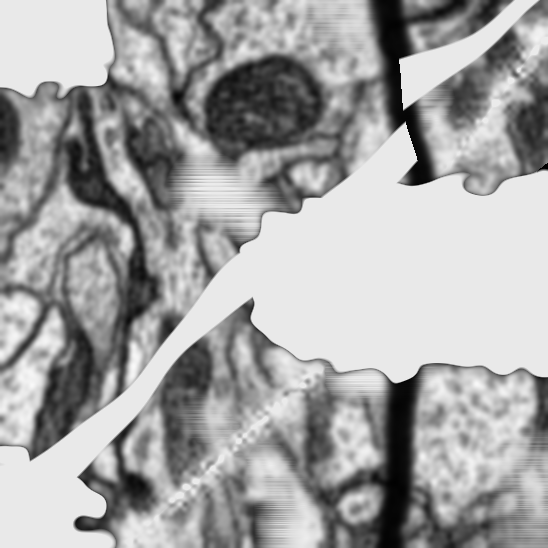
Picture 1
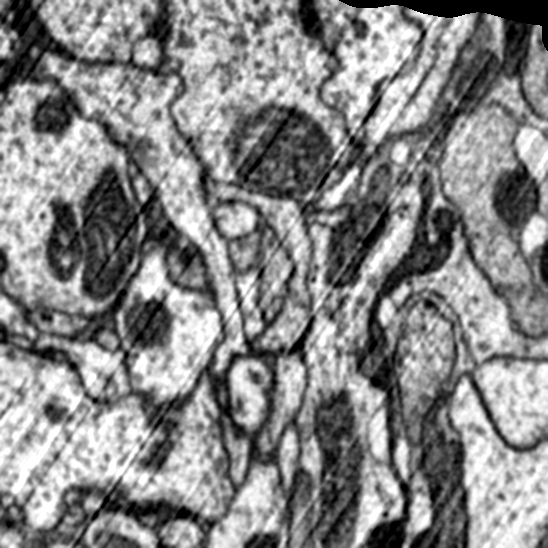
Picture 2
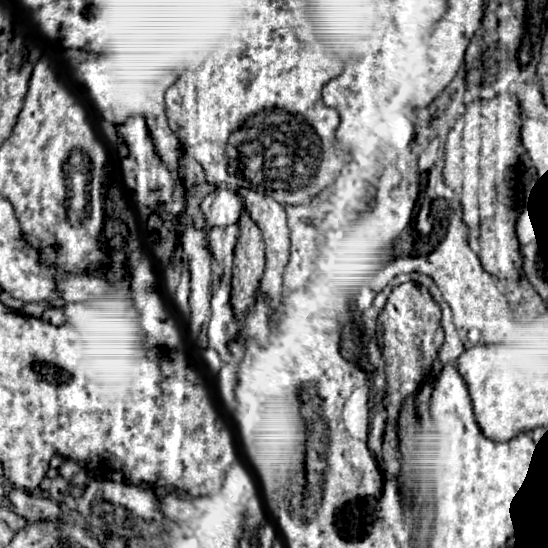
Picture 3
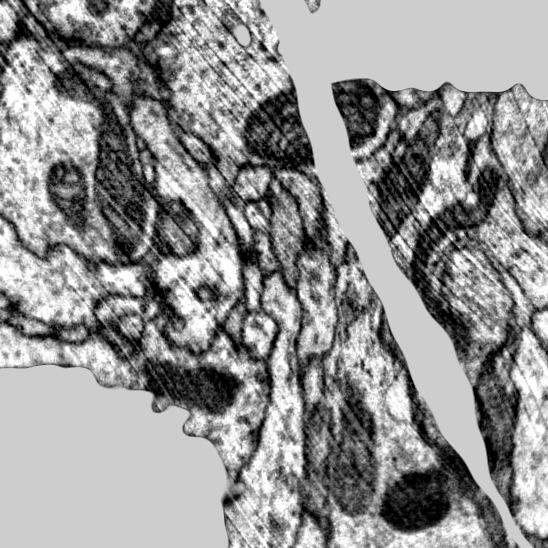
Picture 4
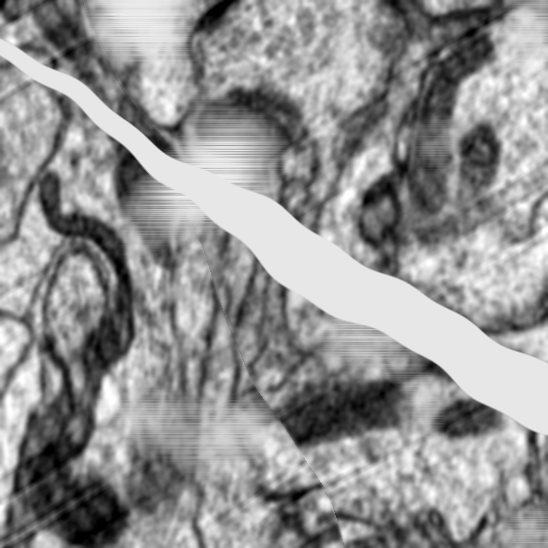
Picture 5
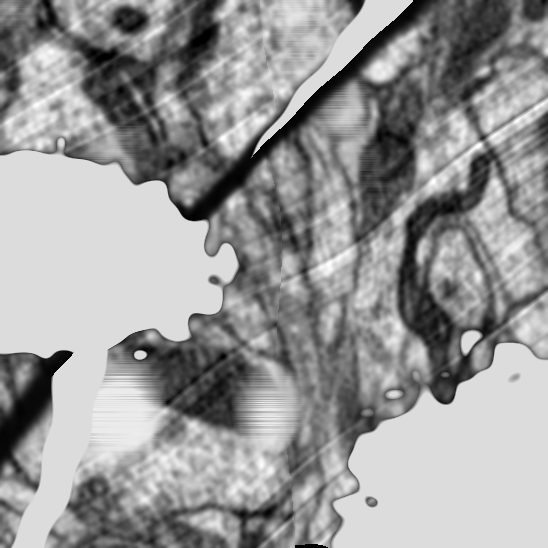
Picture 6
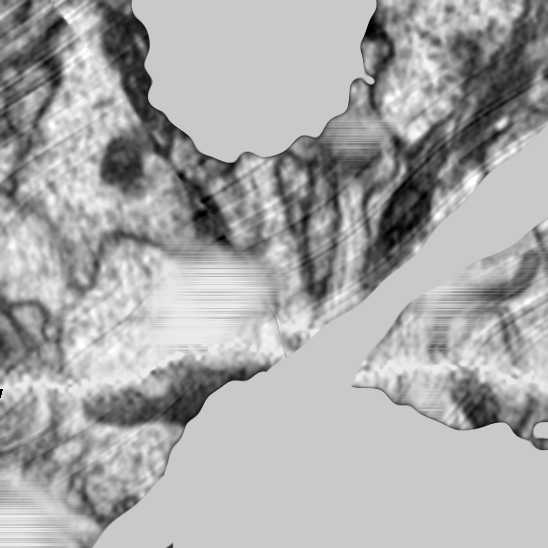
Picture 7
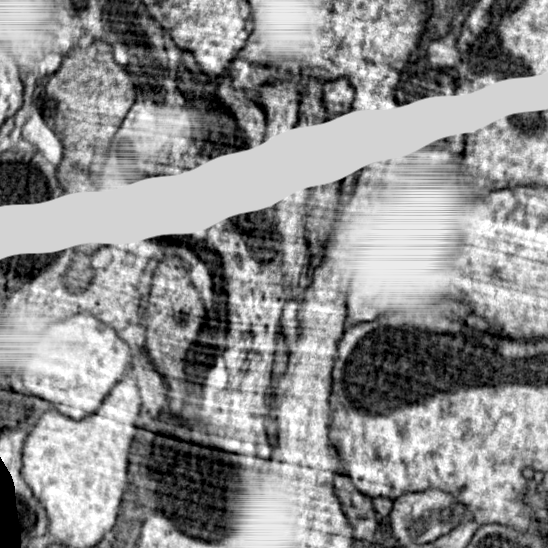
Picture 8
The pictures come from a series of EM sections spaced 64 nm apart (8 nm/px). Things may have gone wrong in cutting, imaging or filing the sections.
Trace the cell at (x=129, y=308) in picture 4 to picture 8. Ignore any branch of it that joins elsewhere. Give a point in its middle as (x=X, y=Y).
(x=454, y=311)

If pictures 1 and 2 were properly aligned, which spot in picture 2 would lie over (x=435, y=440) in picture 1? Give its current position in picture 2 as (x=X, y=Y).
(x=57, y=438)

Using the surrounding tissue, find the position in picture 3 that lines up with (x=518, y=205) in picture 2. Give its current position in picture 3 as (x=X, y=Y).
(x=518, y=196)

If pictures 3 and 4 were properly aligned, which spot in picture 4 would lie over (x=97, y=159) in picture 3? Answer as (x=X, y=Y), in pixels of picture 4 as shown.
(x=84, y=180)

